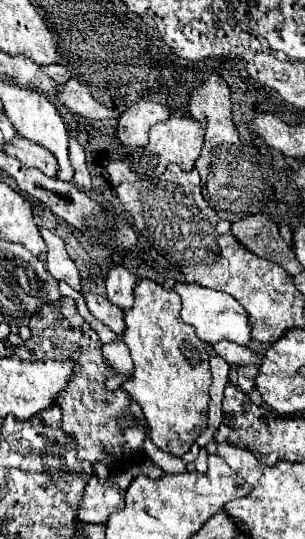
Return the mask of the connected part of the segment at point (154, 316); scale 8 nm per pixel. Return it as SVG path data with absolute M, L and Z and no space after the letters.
M143 278L135 284L133 294L135 304L123 310L123 342L131 350L135 370L123 382L123 388L143 408L151 426L151 440L161 450L183 456L207 426L207 406L211 402L209 352L193 326L181 322L181 298L177 292Z

